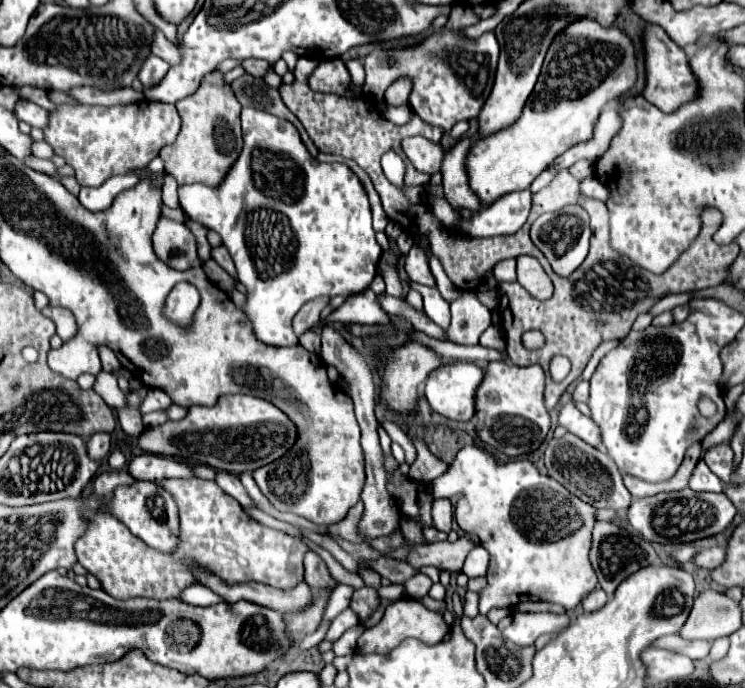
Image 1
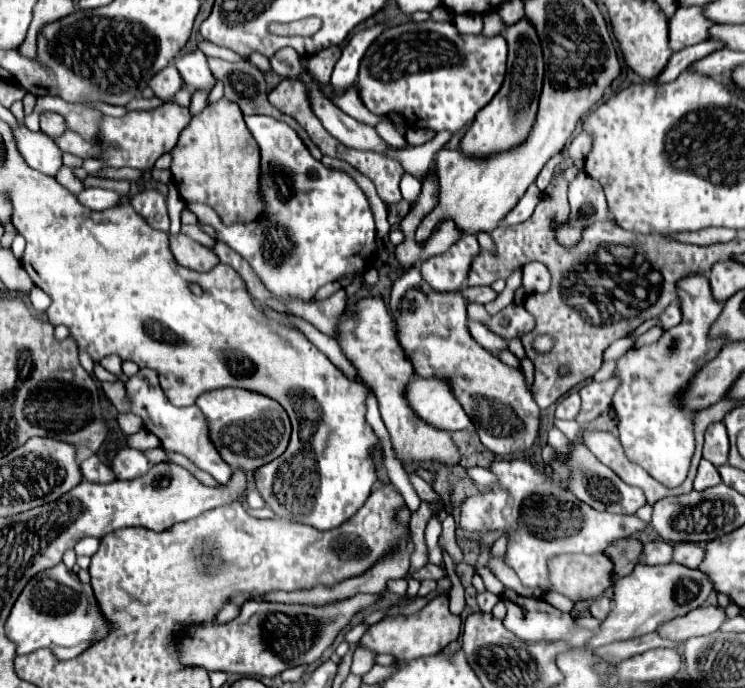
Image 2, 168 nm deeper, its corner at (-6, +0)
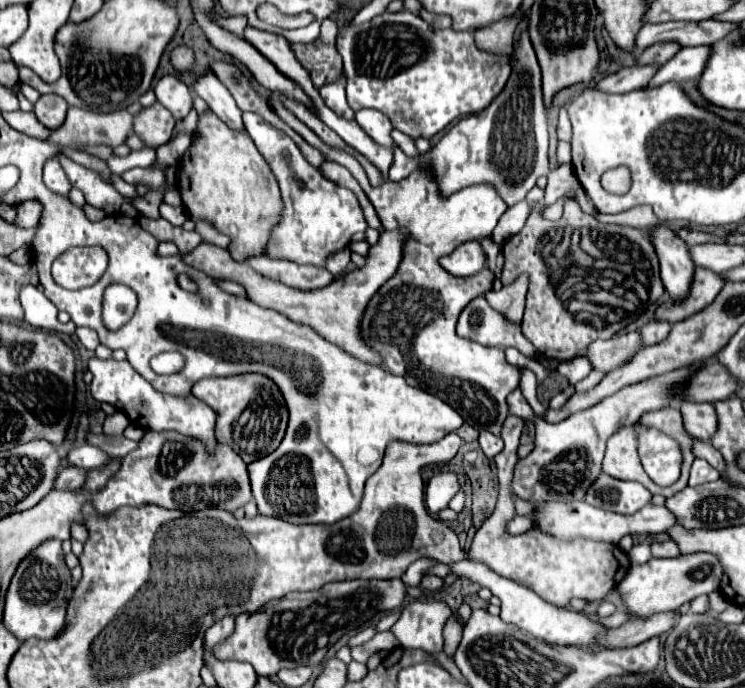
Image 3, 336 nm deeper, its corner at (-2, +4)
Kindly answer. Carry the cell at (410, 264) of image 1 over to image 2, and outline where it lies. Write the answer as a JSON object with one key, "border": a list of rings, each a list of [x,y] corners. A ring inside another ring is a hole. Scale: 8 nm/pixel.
{"border":[[[462,235],[444,255],[428,259],[422,263],[422,279],[434,291],[458,291],[466,283],[468,267],[478,255],[480,247],[474,235]]]}

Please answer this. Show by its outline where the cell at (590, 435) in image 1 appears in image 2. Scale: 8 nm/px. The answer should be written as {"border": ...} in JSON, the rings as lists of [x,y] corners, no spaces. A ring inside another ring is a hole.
{"border":[[[576,391],[564,395],[556,405],[556,417],[558,419],[574,419],[580,411],[580,395]]]}

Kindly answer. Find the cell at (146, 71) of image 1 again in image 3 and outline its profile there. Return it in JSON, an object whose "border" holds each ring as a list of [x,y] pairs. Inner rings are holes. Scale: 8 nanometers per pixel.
{"border":[[[164,75],[156,85],[154,85],[154,93],[156,99],[168,109],[172,111],[172,115],[180,121],[188,115],[188,111],[192,109],[192,95],[186,87],[186,83],[182,83],[178,77],[174,75]]]}

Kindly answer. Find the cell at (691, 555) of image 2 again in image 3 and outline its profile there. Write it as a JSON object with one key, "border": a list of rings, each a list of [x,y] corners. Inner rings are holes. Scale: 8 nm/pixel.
{"border":[[[666,539],[666,541],[654,541],[652,543],[652,555],[654,557],[678,557],[680,549],[676,545],[676,541]]]}

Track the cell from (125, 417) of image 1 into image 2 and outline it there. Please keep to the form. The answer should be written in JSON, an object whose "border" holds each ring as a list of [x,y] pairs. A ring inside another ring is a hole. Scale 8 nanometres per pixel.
{"border":[[[102,381],[100,383],[101,390],[106,393],[106,397],[116,405],[116,409],[120,411],[120,413],[128,413],[128,403],[126,403],[126,391],[124,391],[124,385],[120,383],[120,381],[114,381],[114,383],[110,383],[110,381]]]}

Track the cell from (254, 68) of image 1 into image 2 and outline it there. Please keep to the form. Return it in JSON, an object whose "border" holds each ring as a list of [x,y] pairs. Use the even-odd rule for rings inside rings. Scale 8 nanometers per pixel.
{"border":[[[203,40],[198,48],[207,56],[207,57],[218,57],[230,62],[240,61],[241,58],[232,50],[217,46],[207,40]]]}

